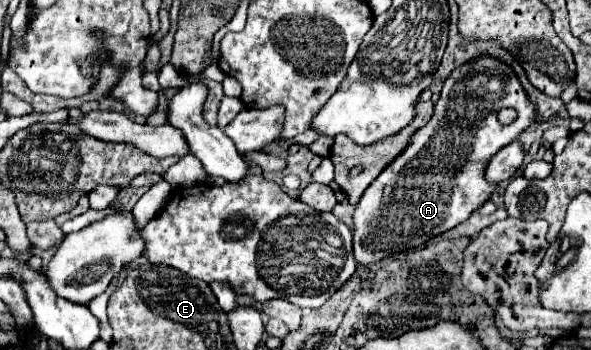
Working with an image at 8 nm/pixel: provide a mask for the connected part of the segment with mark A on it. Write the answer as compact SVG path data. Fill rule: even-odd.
M479 54L471 62L457 66L443 82L443 90L439 94L439 100L435 102L435 112L431 120L411 136L407 148L363 192L363 198L359 200L353 214L355 260L359 264L377 262L389 254L417 248L427 240L465 222L475 210L479 210L495 194L497 186L485 178L489 160L503 146L517 140L517 136L535 122L535 116L537 116L537 106L529 100L529 94L523 90L511 66L507 66L499 58L489 54ZM501 108L517 110L519 116L511 126L499 124L497 114Z

